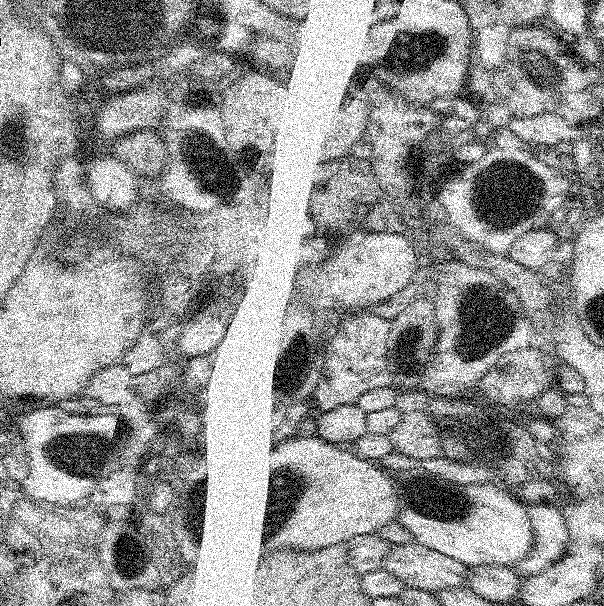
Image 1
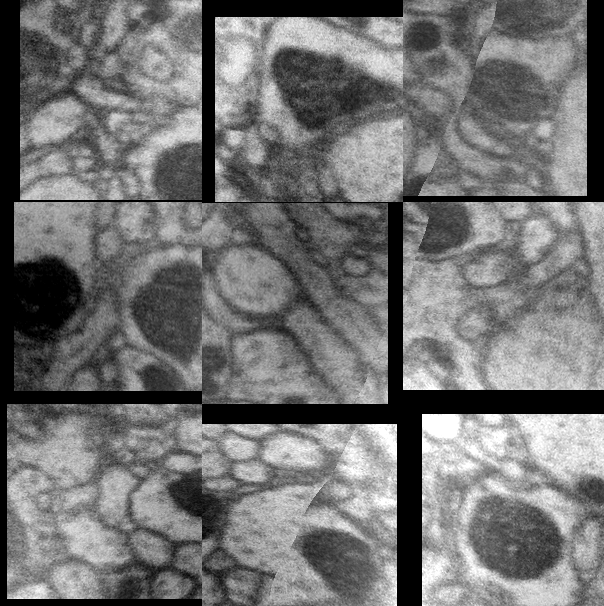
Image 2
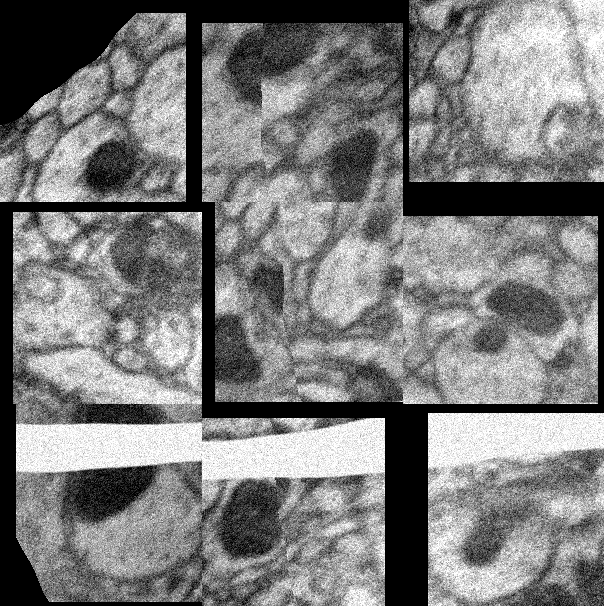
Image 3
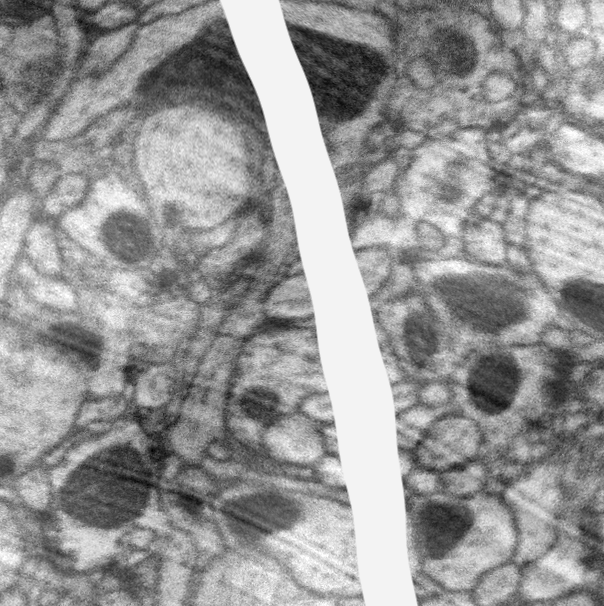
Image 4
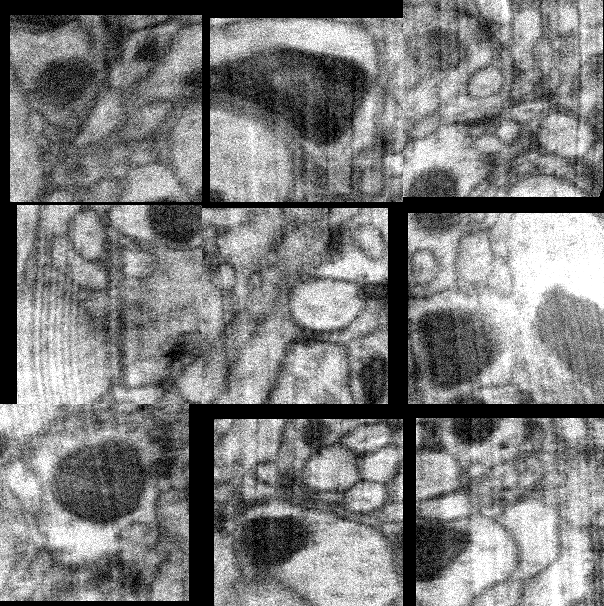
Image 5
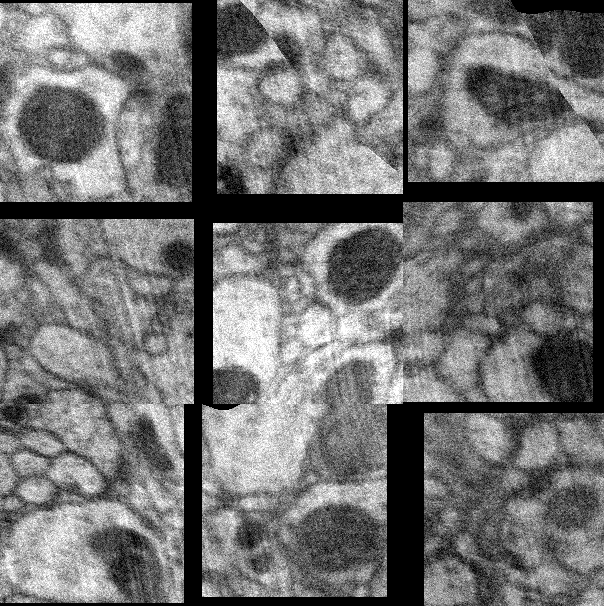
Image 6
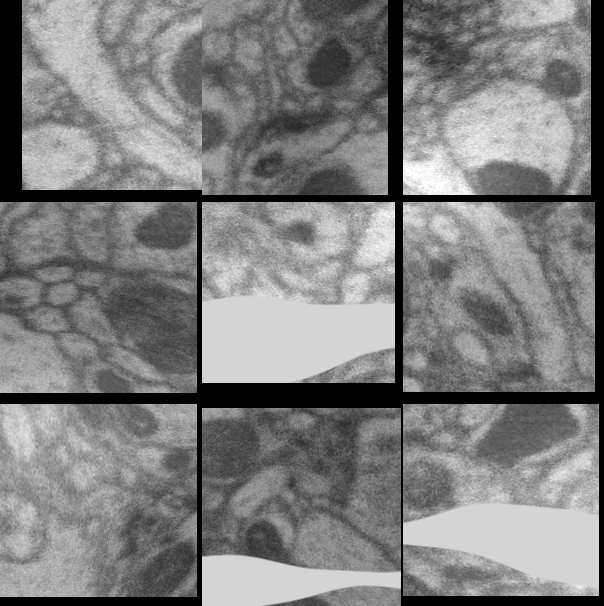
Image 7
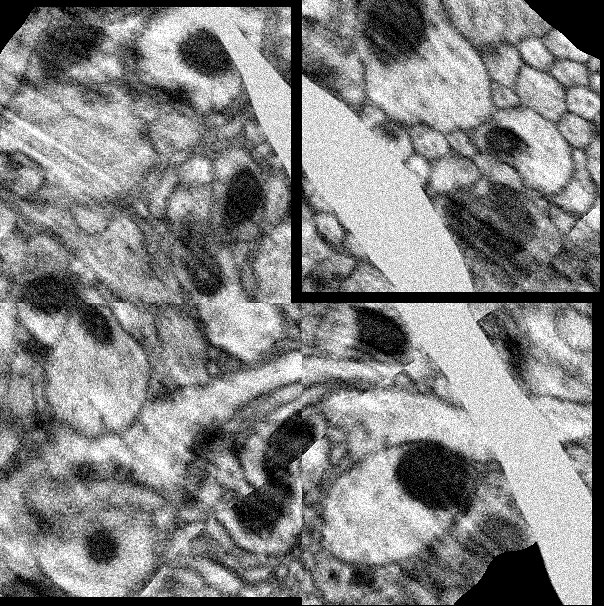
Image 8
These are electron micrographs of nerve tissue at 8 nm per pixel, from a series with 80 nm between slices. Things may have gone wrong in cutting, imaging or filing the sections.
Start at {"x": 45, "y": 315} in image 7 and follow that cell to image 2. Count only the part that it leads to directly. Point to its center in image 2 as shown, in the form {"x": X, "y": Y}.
{"x": 251, "y": 471}

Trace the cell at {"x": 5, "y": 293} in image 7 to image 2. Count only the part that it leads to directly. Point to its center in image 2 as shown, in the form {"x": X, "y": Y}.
{"x": 284, "y": 451}

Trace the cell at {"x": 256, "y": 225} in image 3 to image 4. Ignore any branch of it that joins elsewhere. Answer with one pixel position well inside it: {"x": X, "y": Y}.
{"x": 323, "y": 409}

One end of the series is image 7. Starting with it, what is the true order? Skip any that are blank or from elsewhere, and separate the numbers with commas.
7, 8, 3, 1, 6, 2, 5, 4

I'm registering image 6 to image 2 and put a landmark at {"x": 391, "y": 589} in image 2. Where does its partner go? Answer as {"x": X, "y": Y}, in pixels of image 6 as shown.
{"x": 169, "y": 583}

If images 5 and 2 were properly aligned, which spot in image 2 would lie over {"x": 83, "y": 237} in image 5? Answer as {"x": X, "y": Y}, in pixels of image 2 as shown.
{"x": 537, "y": 243}

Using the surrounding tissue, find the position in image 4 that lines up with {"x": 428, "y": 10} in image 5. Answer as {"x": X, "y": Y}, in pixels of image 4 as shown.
{"x": 447, "y": 17}

